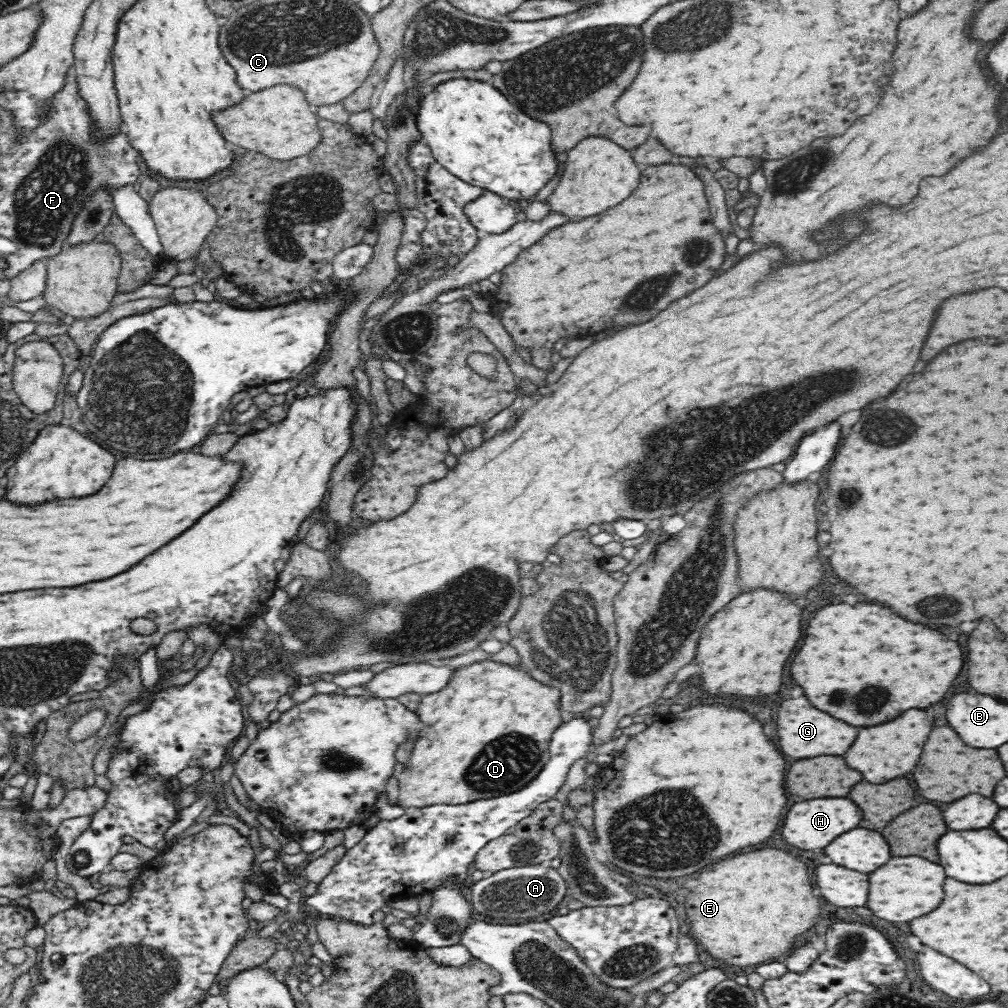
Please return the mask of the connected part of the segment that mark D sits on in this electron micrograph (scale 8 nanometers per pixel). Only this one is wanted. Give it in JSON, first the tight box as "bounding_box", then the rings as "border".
{"bounding_box":[398,659,563,809],"border":[[[487,659],[454,669],[451,676],[446,688],[421,697],[418,716],[424,722],[432,720],[430,736],[436,738],[420,738],[414,744],[414,754],[398,782],[398,801],[405,809],[464,804],[478,798],[515,793],[526,786],[547,763],[552,734],[563,724],[560,717],[560,689],[534,680],[524,670]]]}

